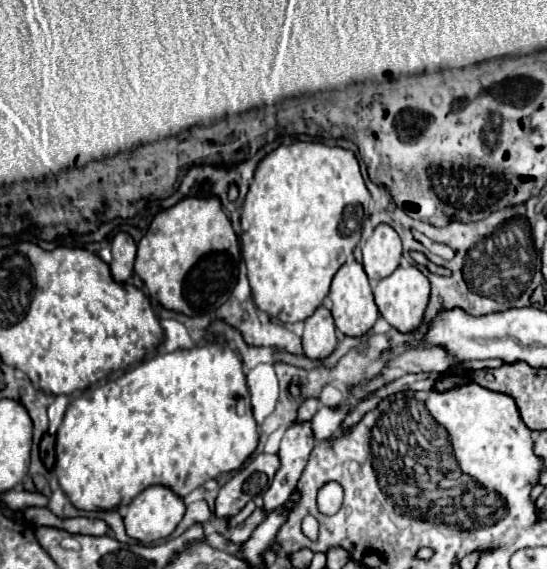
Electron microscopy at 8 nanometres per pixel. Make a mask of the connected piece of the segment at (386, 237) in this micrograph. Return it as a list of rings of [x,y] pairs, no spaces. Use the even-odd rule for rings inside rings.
[[[381,223],[365,243],[363,267],[371,281],[381,281],[399,267],[401,239],[393,227]]]

